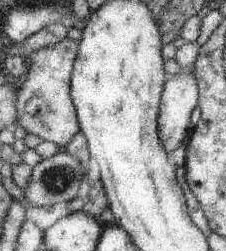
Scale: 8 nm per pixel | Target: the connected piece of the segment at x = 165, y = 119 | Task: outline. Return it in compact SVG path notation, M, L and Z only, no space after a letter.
M184 70L167 79L163 104L160 106L160 138L168 154L184 146L184 138L190 132L191 116L199 108L200 89L193 70Z

